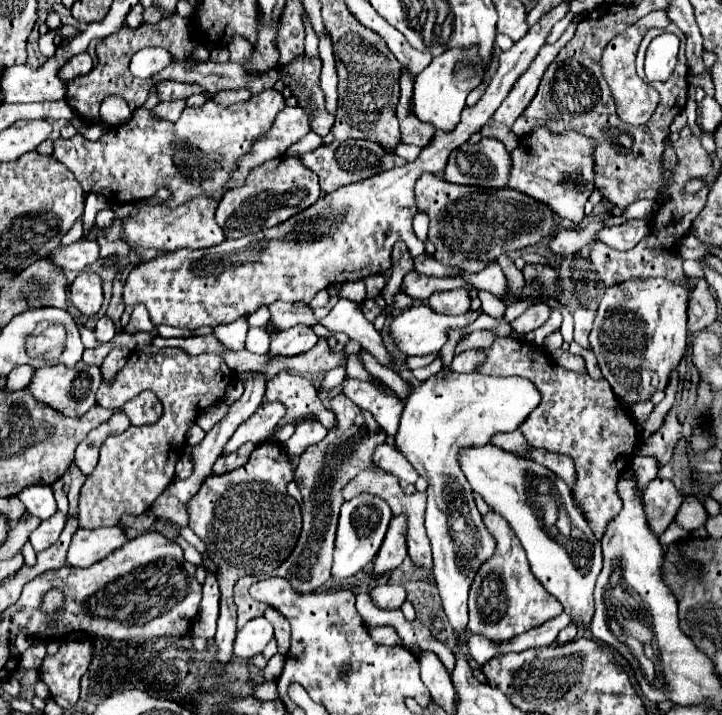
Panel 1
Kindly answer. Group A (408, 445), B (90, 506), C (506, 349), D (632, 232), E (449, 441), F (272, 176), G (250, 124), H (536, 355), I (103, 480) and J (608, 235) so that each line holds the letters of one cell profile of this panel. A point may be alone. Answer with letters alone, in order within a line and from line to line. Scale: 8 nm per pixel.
A E
B I
C H
D J
F
G

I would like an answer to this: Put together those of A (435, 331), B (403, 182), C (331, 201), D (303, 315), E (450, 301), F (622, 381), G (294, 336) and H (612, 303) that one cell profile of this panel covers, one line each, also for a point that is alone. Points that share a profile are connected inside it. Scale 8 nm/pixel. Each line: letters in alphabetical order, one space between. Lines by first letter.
A
B C
D
E
F H
G

